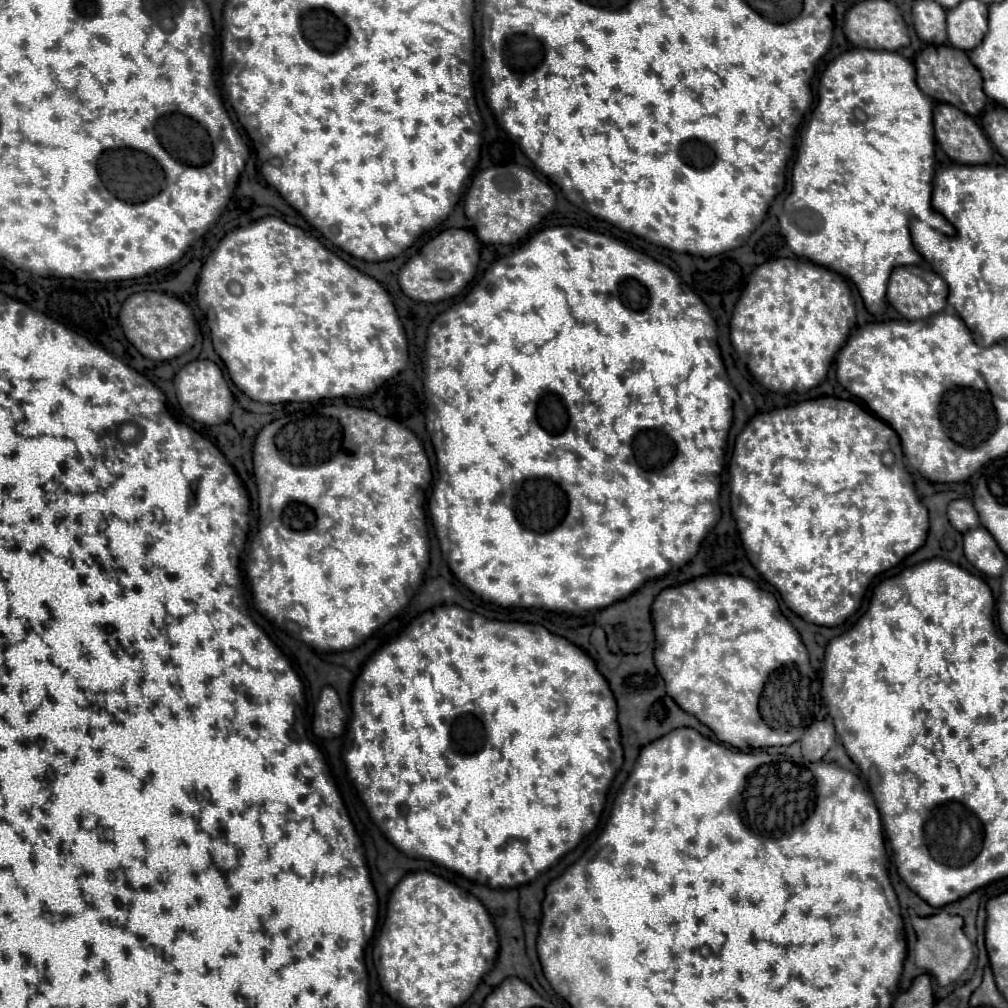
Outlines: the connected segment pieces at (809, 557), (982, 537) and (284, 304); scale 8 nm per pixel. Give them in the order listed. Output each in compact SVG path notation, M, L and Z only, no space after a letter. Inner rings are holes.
M820 396L814 400L800 402L796 406L784 406L784 408L774 408L770 412L756 414L754 418L750 418L750 422L738 434L728 470L730 470L730 492L732 492L730 494L732 516L736 520L736 526L738 526L738 532L740 532L748 560L764 576L764 580L770 582L778 590L782 600L786 602L786 606L792 612L796 612L798 616L802 616L806 622L812 622L818 626L842 624L850 614L854 614L860 608L860 600L862 600L868 584L872 582L872 578L876 574L896 566L904 556L918 550L926 540L928 510L920 502L916 488L914 488L914 482L912 482L912 476L904 466L900 440L898 440L896 432L886 422L882 422L880 418L876 418L874 414L870 414L868 410L864 410L860 404L856 404L852 400ZM886 450L892 450L896 454L896 460L892 466L884 466L880 460L882 452L886 452Z
M978 526L964 534L964 554L966 558L986 576L1002 576L1006 566L1006 554L998 548L996 540Z
M264 216L256 222L250 222L248 226L236 228L228 232L216 250L206 258L202 270L200 270L200 280L198 280L198 290L196 298L200 308L206 312L206 325L209 336L212 336L214 350L226 364L226 370L232 378L232 382L252 400L256 402L268 402L268 404L278 404L278 402L314 402L320 398L342 398L342 396L368 396L372 394L378 386L382 386L386 380L402 372L408 364L408 344L406 336L402 330L402 324L396 316L396 308L388 296L388 292L372 278L344 262L340 256L336 256L332 250L320 244L320 240L308 236L302 228L292 226L284 222L282 218L276 216Z

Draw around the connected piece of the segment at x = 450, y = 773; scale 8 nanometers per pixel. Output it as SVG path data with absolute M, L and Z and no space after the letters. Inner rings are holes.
M434 606L426 612L422 612L418 618L412 620L412 624L406 628L406 632L402 632L398 638L394 638L392 642L388 642L382 650L378 650L364 666L362 666L362 672L360 676L356 678L354 682L354 690L352 690L352 721L350 724L350 738L354 744L350 744L350 748L346 748L346 768L350 768L350 778L354 782L354 786L358 788L358 794L362 796L364 804L368 806L368 810L376 812L376 820L378 820L378 826L388 834L388 840L400 850L404 852L406 856L412 856L412 858L426 858L426 860L432 860L440 866L446 866L448 870L454 870L478 884L484 884L484 886L490 886L490 888L516 888L516 886L522 886L526 882L532 882L540 872L544 872L546 868L550 868L560 856L564 856L566 852L574 850L580 840L590 834L598 820L600 820L600 814L602 814L602 808L604 808L604 800L606 800L606 792L608 792L608 786L610 782L614 780L618 768L622 766L622 746L620 744L620 728L618 728L618 706L616 706L616 700L614 700L614 694L606 682L606 678L598 672L594 660L582 650L578 648L576 644L572 644L570 640L562 638L562 636L556 636L552 632L548 632L542 624L528 624L528 622L500 622L500 620L488 620L476 612L470 612L470 610L464 610L462 606Z

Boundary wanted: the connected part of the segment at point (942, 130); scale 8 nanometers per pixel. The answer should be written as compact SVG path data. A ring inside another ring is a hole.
M952 104L934 106L934 132L940 148L958 164L992 162L992 144L978 122Z

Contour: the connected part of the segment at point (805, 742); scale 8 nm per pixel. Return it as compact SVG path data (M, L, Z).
M824 718L820 722L814 722L802 736L802 756L810 762L818 762L824 758L824 754L830 750L830 746L836 742L834 724L830 718Z

